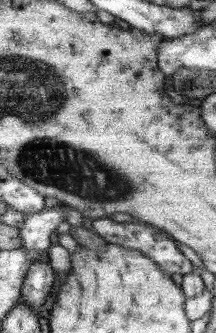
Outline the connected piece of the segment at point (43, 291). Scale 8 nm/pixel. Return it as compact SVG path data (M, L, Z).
M49 258L34 260L28 267L21 286L21 298L25 304L34 309L34 313L37 313L39 307L45 303L57 274L51 268Z

